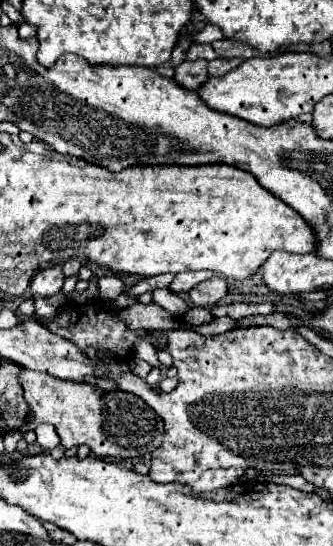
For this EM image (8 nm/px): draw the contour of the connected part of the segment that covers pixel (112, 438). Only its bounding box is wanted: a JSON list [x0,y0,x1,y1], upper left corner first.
[20,369,164,459]

